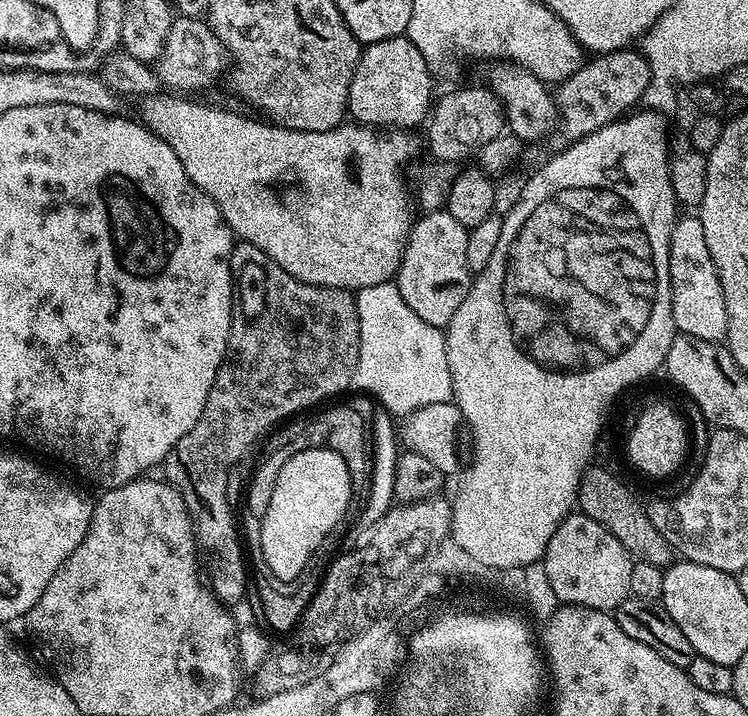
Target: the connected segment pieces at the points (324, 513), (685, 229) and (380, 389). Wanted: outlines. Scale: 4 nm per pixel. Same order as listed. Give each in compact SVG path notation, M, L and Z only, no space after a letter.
M307 448L294 454L278 474L270 504L258 520L265 566L280 580L299 581L322 540L338 527L348 504L352 503L352 479L346 462L337 452Z
M684 214L676 221L670 234L668 269L672 291L672 317L677 333L699 340L720 342L728 335L728 311L726 298L710 246L706 246L706 234L702 231L699 215Z
M395 283L359 289L354 296L360 323L360 360L355 387L376 396L381 409L396 418L407 418L424 406L453 399L445 333L430 326L406 306Z

